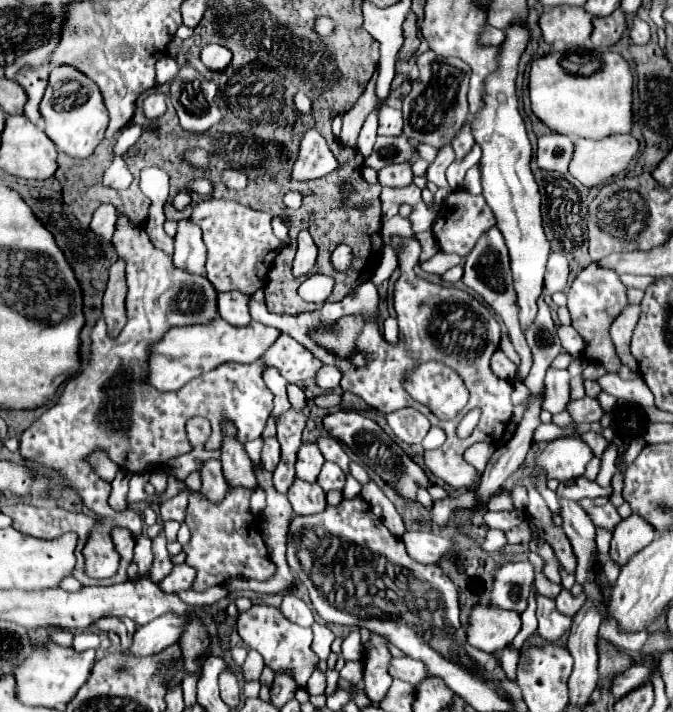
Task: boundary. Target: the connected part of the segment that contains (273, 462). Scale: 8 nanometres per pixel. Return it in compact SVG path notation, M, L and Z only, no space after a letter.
M266 438L264 448L262 448L264 468L268 472L274 472L274 468L278 466L278 460L280 460L280 444L278 444L278 440L276 438Z

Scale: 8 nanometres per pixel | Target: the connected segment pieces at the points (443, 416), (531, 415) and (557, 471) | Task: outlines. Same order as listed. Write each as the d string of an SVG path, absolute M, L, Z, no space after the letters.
M428 362L410 372L404 382L408 394L428 406L440 420L452 420L468 402L462 378L440 362Z
M544 394L530 398L526 416L518 424L514 436L504 446L500 446L488 460L486 470L482 474L482 484L478 486L480 498L488 498L492 492L496 492L504 484L504 480L522 466L532 444L532 434L540 426L542 400L544 400Z
M566 438L552 440L536 456L530 480L536 486L536 476L540 472L546 474L546 480L574 480L584 474L592 456L594 454L586 448L586 442L566 442Z

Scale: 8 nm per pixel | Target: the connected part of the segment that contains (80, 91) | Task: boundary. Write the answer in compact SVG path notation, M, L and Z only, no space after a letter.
M70 64L52 68L46 94L40 102L40 114L44 118L46 136L56 144L58 152L72 158L88 158L104 140L104 132L108 128L108 112L100 88Z

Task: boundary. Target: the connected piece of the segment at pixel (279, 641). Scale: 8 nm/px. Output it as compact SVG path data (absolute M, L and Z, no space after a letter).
M252 606L250 610L238 616L238 634L246 642L248 648L258 650L264 658L264 664L272 668L276 674L288 674L296 680L298 686L306 686L314 668L318 666L318 656L312 652L312 628L302 628L290 620L286 620L278 608L270 606Z

